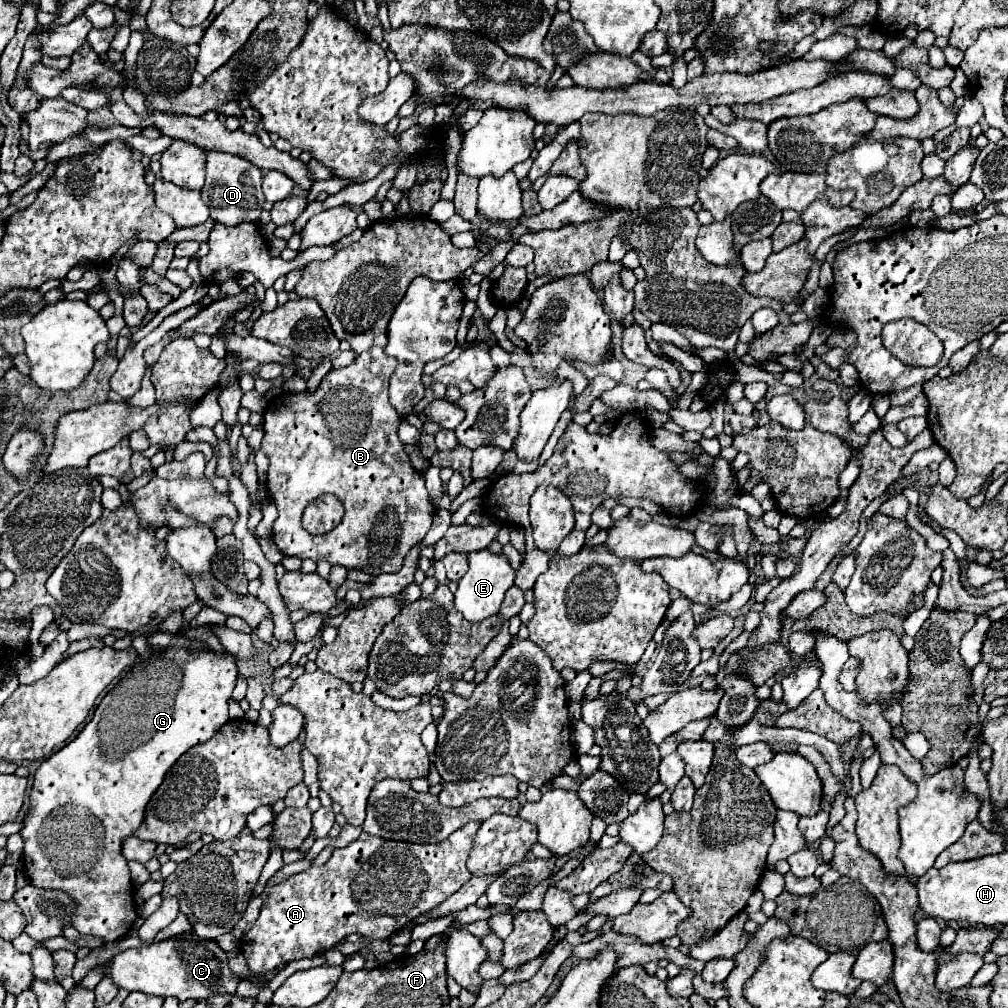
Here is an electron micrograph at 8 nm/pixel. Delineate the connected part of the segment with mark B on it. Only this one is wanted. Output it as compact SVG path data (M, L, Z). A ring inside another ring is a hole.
M372 348L370 352L364 352L364 354L358 354L358 358L348 366L348 368L340 368L340 370L330 370L324 380L320 382L318 390L314 394L306 394L306 392L300 392L300 394L282 394L274 400L270 400L266 412L264 412L264 438L262 438L262 450L264 454L270 458L270 472L268 472L268 482L266 482L266 490L268 490L268 496L270 500L276 504L278 508L278 518L274 522L274 528L272 528L272 540L274 544L278 546L278 550L286 556L298 556L300 560L326 560L330 562L332 566L334 564L340 564L348 570L356 568L356 570L362 570L370 576L378 576L378 574L384 574L384 572L398 572L402 568L402 562L404 558L408 556L408 552L420 544L426 536L426 532L430 530L432 526L432 514L434 514L434 504L430 502L430 496L426 492L426 486L424 486L424 474L418 474L414 470L414 466L410 464L410 458L408 454L404 452L404 446L402 442L398 440L398 426L400 426L400 416L398 412L394 412L392 404L388 402L388 378L392 376L394 372L394 360L390 360L390 356L384 354L384 348ZM322 494L334 494L336 498L340 498L340 502L344 502L346 506L346 514L344 514L344 520L326 536L312 536L308 534L304 528L302 528L302 508L306 508L314 498L322 496Z

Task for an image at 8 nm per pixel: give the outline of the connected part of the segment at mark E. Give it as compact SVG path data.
M478 550L468 554L468 572L460 578L456 590L456 610L468 622L480 622L488 616L494 616L504 600L504 594L514 584L516 570L510 566L504 554L492 554L490 550Z

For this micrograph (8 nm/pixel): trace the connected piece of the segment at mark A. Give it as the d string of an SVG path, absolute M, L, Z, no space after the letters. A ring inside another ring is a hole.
M470 822L440 844L408 844L408 842L388 842L366 832L346 848L336 848L330 860L322 866L312 866L300 874L286 878L284 882L272 886L260 908L260 916L252 930L242 936L240 950L248 962L250 972L266 974L278 964L312 958L318 952L330 950L334 944L346 940L350 934L360 934L366 938L388 940L394 932L404 928L414 916L428 912L442 900L458 892L472 878L466 868L466 858L472 848L474 832L478 832L480 822Z

